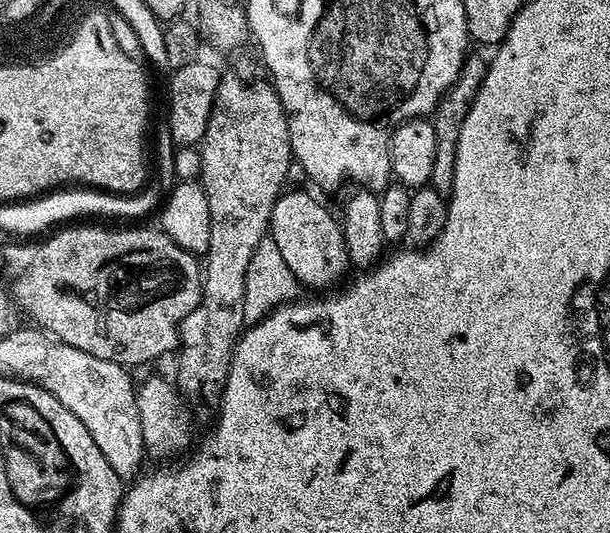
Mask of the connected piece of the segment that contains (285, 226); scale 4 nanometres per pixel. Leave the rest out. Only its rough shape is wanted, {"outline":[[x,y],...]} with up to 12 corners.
{"outline":[[285,190],[268,226],[305,288],[350,270],[344,232],[318,200]]}

